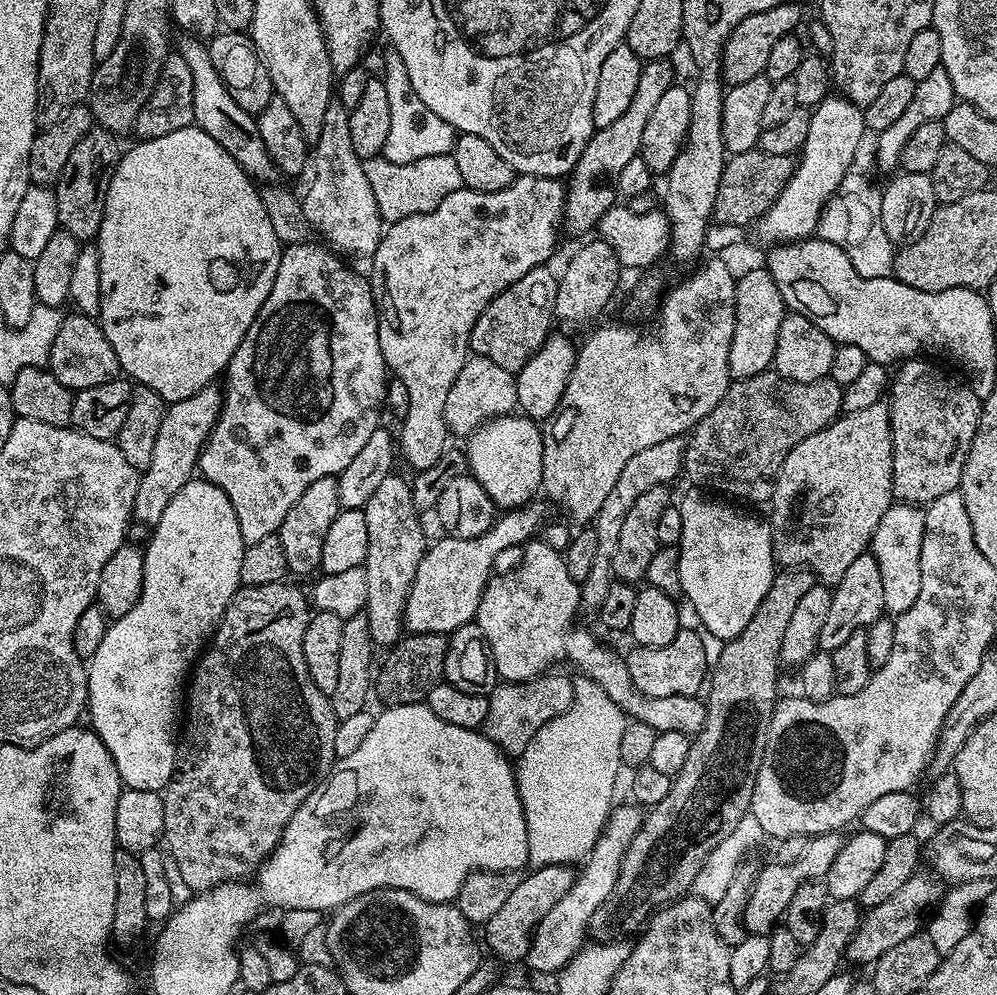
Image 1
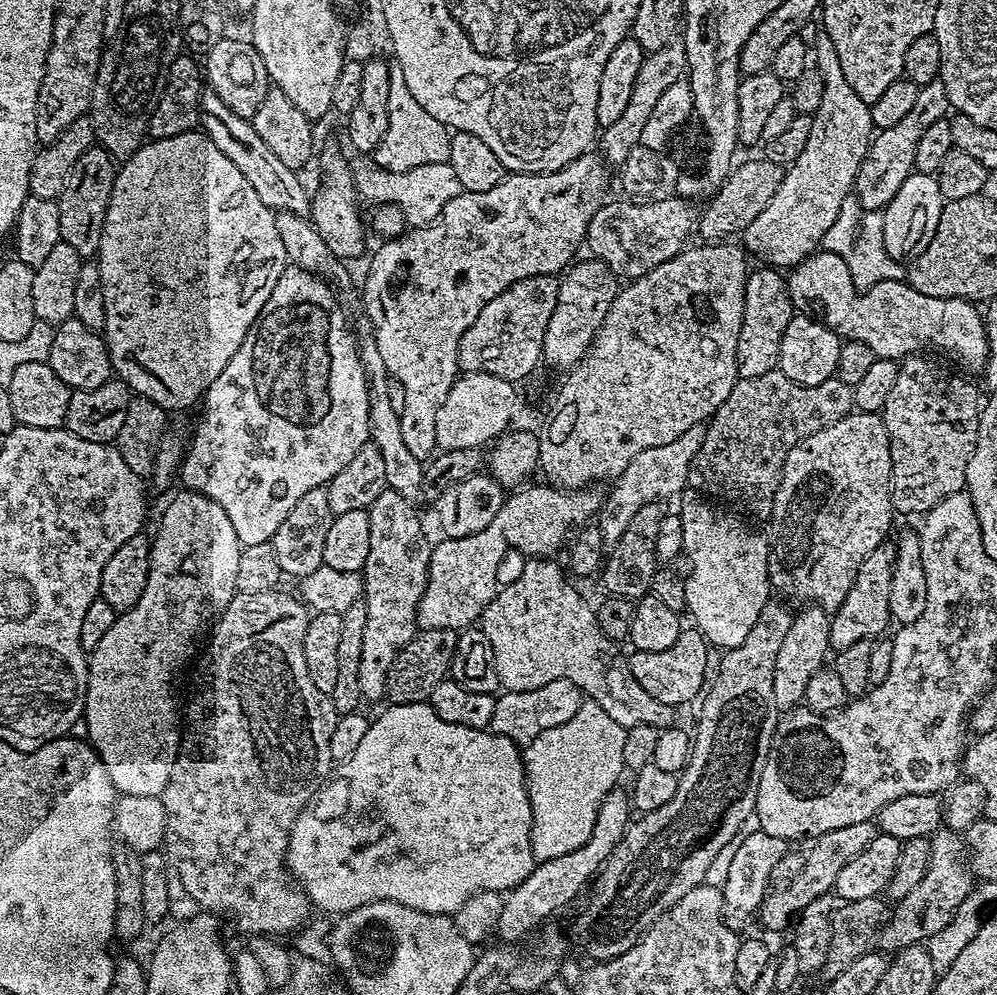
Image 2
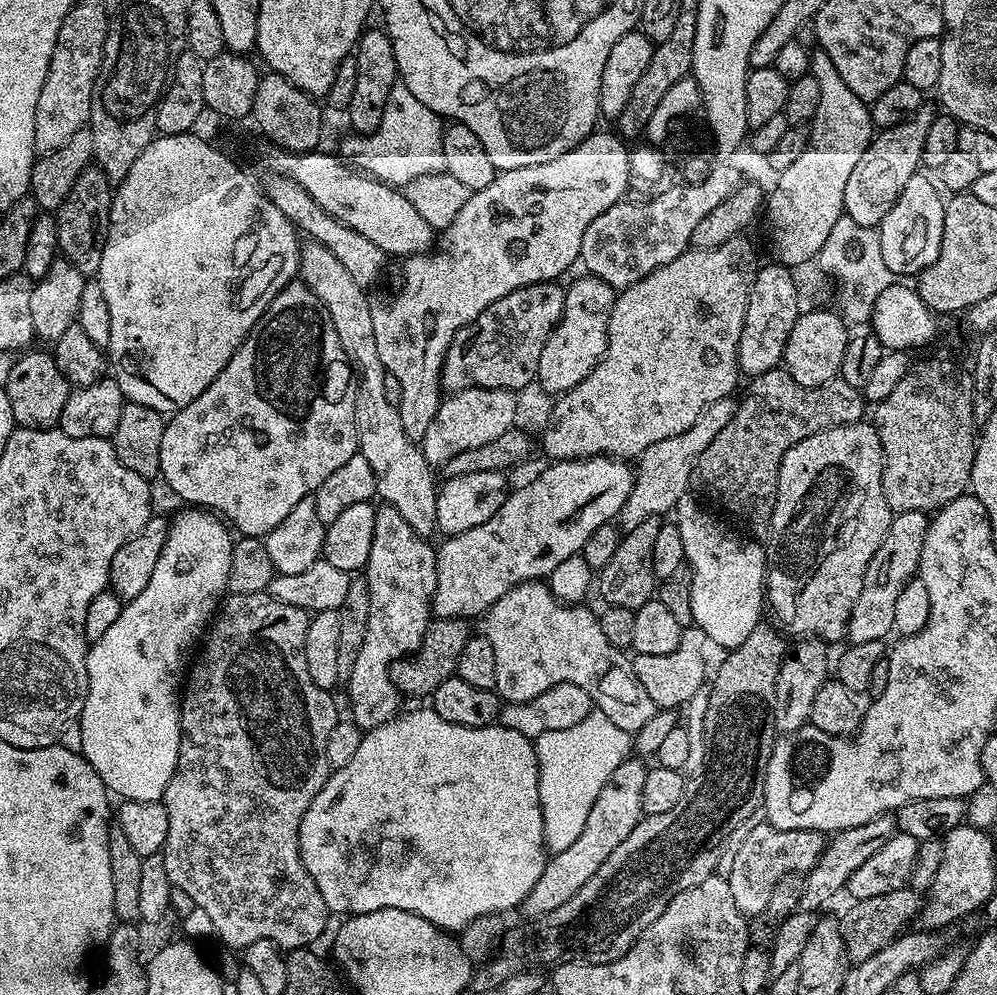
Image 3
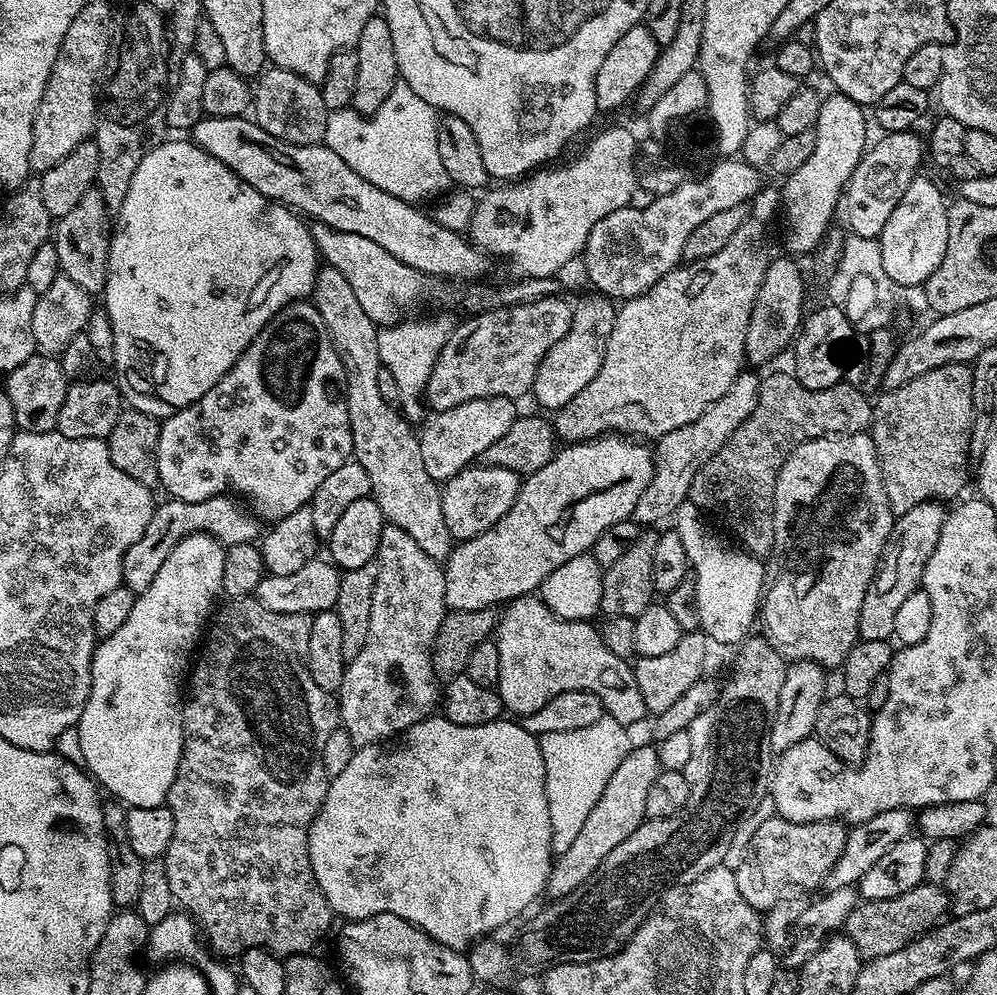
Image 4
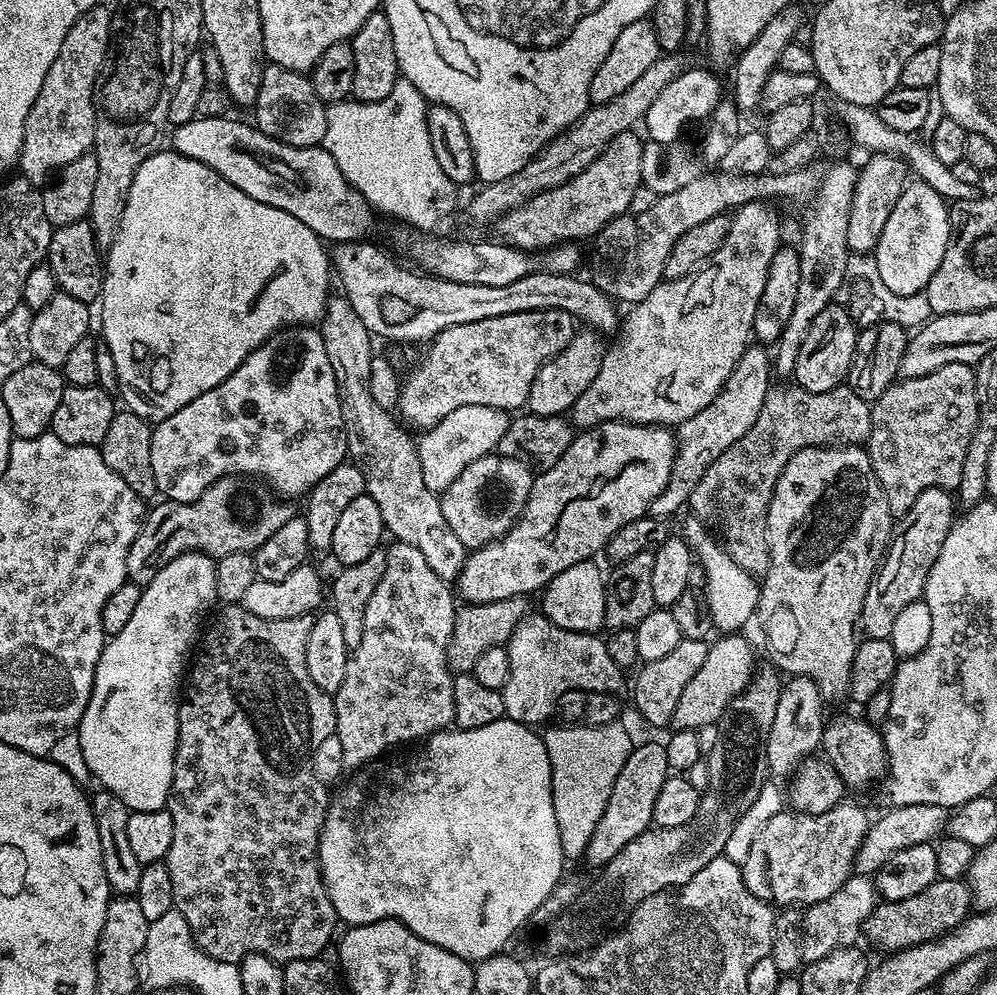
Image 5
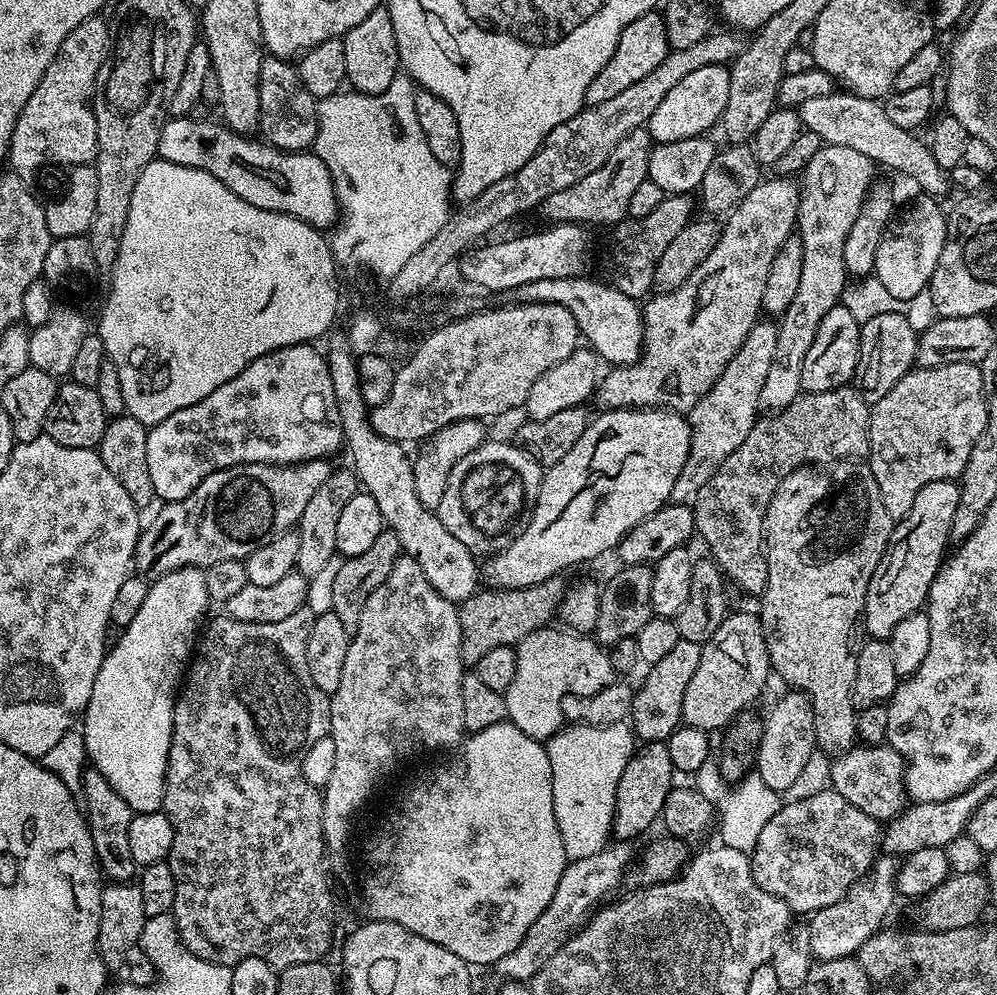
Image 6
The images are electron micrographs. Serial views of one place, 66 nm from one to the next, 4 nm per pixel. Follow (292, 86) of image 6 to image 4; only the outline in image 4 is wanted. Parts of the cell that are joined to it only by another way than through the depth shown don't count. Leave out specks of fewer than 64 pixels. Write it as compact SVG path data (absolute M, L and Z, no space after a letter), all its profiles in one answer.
M275 66L265 67L255 77L250 112L256 124L266 130L266 134L298 146L321 143L330 115L326 102L322 102L319 84L312 84L306 78L294 74L294 70Z

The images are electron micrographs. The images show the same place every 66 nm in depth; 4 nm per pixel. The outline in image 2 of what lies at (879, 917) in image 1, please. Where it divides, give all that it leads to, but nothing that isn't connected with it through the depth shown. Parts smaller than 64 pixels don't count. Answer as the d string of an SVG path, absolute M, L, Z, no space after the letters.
M939 827L932 833L932 849L930 850L930 866L926 866L926 874L906 894L906 898L895 901L888 921L880 927L874 941L875 947L885 954L895 954L915 944L924 944L942 926L957 919L960 907L974 892L974 873L966 859L966 844L961 833L946 827Z

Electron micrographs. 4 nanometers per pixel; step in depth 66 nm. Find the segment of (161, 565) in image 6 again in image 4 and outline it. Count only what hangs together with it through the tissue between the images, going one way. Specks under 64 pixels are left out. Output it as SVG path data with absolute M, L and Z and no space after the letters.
M235 495L215 496L193 504L171 498L165 501L161 508L159 505L153 511L150 526L146 526L142 538L138 538L138 542L134 542L134 546L130 546L130 550L126 550L124 555L122 584L131 592L139 594L148 589L150 582L154 582L154 574L158 574L158 566L166 562L170 550L174 550L174 546L178 546L178 542L182 542L182 538L192 532L205 532L207 536L213 536L219 544L225 546L250 544L261 535L261 521Z

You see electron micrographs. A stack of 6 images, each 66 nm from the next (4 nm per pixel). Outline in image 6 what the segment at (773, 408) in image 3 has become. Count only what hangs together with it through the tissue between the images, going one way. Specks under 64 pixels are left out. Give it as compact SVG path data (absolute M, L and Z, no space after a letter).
M852 386L821 392L801 391L790 406L765 417L765 420L764 417L757 419L742 446L738 446L738 450L734 450L734 454L714 470L714 478L710 478L710 482L706 482L694 497L696 532L708 543L711 559L729 581L737 580L741 590L753 598L763 596L766 590L768 557L764 551L764 519L770 498L774 498L774 490L778 490L782 478L805 466L827 466L837 460L863 457L868 451L870 434L870 406Z

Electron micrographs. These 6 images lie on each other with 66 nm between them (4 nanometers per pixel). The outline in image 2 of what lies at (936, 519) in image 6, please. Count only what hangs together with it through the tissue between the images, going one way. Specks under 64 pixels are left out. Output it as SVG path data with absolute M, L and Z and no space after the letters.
M885 542L874 550L874 554L866 554L866 562L858 570L858 578L854 578L854 586L850 586L850 594L831 613L830 645L836 652L846 650L846 646L854 646L854 642L863 640L875 641L883 637L884 632L893 619L890 612L890 584L896 569L897 549Z

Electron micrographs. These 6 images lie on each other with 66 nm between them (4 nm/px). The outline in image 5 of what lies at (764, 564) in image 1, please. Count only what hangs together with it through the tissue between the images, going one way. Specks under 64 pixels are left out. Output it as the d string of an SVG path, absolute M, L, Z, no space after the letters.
M691 514L685 515L682 539L692 547L692 555L704 572L702 596L706 601L708 617L712 619L712 627L720 634L736 634L748 619L757 615L760 607L760 584L757 577L752 576L724 549L723 544L713 533L705 528L704 523Z

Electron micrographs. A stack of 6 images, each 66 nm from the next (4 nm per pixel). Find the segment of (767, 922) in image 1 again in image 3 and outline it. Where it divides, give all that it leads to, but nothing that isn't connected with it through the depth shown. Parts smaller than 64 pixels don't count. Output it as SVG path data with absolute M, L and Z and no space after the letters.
M887 815L862 822L862 826L850 826L850 830L835 833L825 843L824 853L820 855L818 862L803 877L804 889L800 892L799 911L815 913L815 908L822 907L831 896L843 893L847 889L850 874L854 874L854 870L858 870L858 866L868 861L876 851L882 850L882 846L886 846L888 839L896 835L897 831L895 819Z

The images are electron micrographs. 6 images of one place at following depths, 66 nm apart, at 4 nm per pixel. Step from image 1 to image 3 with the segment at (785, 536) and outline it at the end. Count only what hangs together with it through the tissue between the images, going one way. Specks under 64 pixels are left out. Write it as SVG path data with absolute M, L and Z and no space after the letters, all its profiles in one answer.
M872 422L827 428L786 450L772 515L772 548L770 544L766 556L766 604L780 619L779 627L789 628L796 638L815 637L825 642L845 639L850 610L862 594L870 558L874 558L892 525L894 513L882 490L883 473L884 451Z

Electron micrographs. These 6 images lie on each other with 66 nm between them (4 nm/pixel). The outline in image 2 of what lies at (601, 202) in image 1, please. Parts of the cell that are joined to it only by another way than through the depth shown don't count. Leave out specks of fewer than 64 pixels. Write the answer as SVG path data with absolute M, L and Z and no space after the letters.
M680 38L673 40L671 44L662 46L662 50L654 50L645 55L625 112L613 124L603 128L598 136L598 148L599 144L601 148L599 151L609 165L623 164L626 154L630 154L630 150L634 150L640 143L642 129L646 127L650 113L654 111L654 105L662 99L662 94L668 87L674 86L674 82L685 79L687 66L684 41Z

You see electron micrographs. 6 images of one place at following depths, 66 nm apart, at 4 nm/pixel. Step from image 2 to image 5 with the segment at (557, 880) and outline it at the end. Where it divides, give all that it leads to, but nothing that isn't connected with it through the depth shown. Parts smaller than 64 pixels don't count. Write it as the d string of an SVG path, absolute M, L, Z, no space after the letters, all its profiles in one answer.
M648 740L645 744L637 743L633 747L622 770L618 770L618 778L614 778L606 810L602 810L602 818L598 818L598 826L584 851L585 861L589 860L597 866L609 864L614 854L622 850L622 846L630 846L634 838L638 838L653 827L654 802L658 802L658 790L662 790L662 782L669 774L666 750L661 741Z

